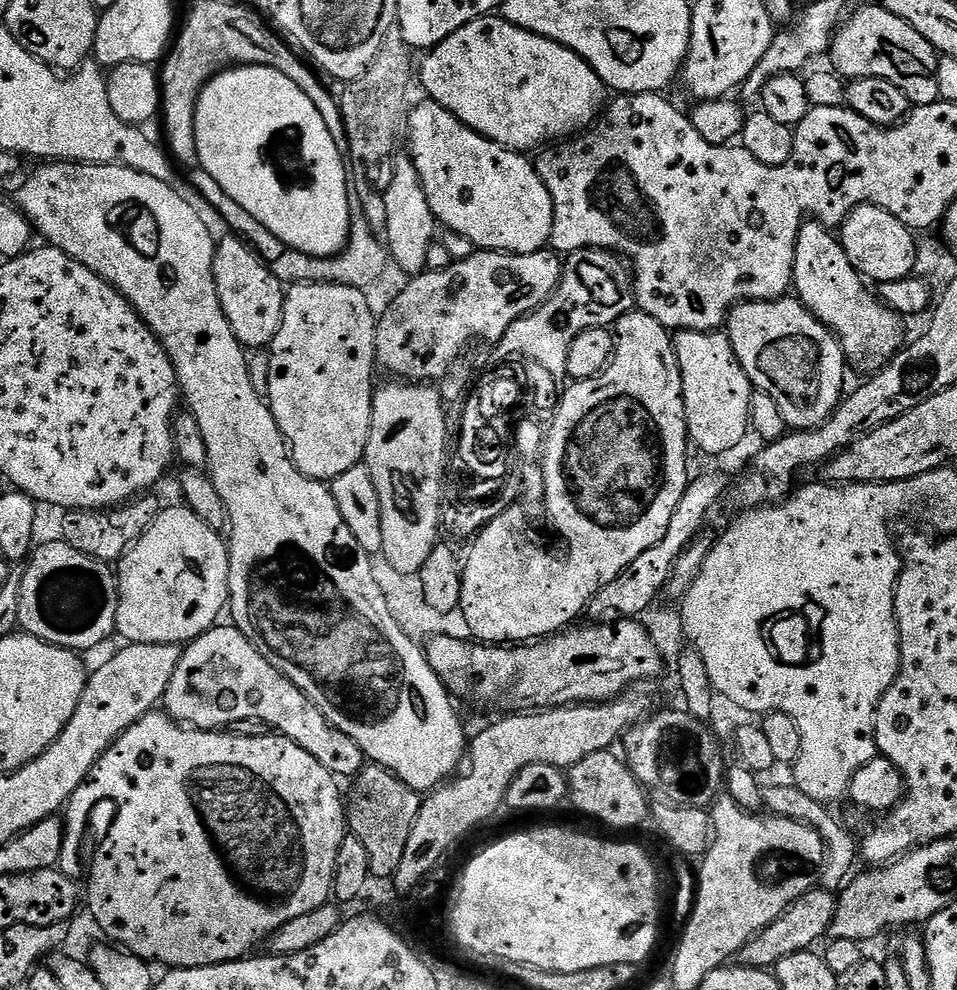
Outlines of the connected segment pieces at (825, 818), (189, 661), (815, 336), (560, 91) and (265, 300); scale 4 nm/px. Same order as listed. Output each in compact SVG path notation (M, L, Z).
M787 783L767 785L763 789L763 807L771 815L790 818L794 822L802 822L806 826L810 826L823 838L827 855L825 855L824 864L820 867L818 873L818 884L819 887L825 888L828 892L839 893L840 889L848 883L853 875L852 867L855 866L856 860L858 864L857 837L852 837L844 829L843 822L832 813L833 809L829 805L822 802L814 802L814 798L802 794L802 790L798 790L795 783Z
M234 626L227 627L211 628L181 651L174 678L166 686L163 711L176 723L201 730L224 730L234 722L247 720L266 722L269 729L302 746L306 754L314 754L333 776L357 777L366 767L366 757L358 742L350 734L342 734L305 692L270 666L246 634Z
M788 299L737 304L728 314L726 335L753 389L774 398L789 429L805 432L825 424L840 404L846 357L835 334L799 299Z
M496 14L478 18L462 26L462 30L454 30L450 38L425 56L428 57L418 64L418 84L428 91L427 99L441 104L467 128L521 154L527 153L527 148L539 149L593 127L606 104L604 84L581 56L550 38L522 30Z
M229 234L217 243L214 254L214 286L218 286L218 302L222 302L222 310L230 322L230 330L234 330L238 342L248 350L264 350L271 345L282 326L286 288L275 277L271 267L260 259L256 249L245 243L241 237L240 240L235 234Z

